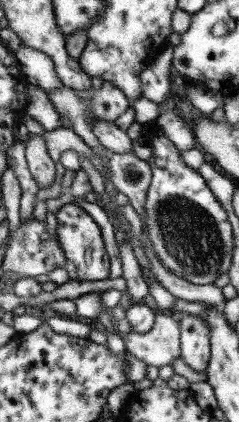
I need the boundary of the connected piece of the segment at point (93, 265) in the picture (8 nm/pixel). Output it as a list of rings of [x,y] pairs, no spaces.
[[[66,203],[55,214],[57,232],[67,255],[67,266],[71,280],[105,280],[111,276],[111,260],[103,244],[101,226],[91,214],[79,204]]]

